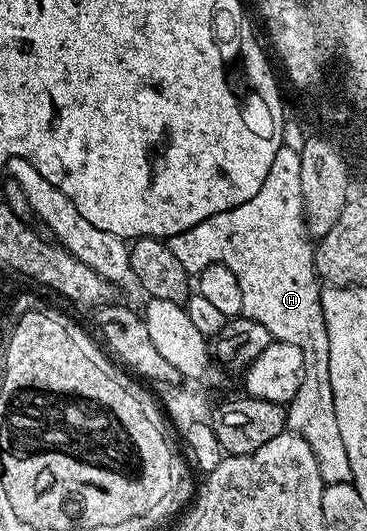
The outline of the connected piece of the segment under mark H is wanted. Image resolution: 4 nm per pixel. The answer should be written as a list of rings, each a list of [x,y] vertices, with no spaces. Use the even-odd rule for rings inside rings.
[[[285,145],[279,149],[273,160],[273,168],[269,168],[265,176],[265,184],[261,184],[253,200],[245,200],[245,204],[237,208],[217,212],[195,226],[190,226],[185,232],[177,232],[172,238],[166,239],[166,243],[169,252],[177,256],[181,268],[185,268],[188,276],[199,275],[214,262],[225,264],[225,268],[229,268],[229,272],[237,276],[237,284],[241,284],[242,317],[257,320],[257,324],[265,324],[274,341],[301,348],[303,383],[301,388],[297,388],[291,401],[286,403],[287,430],[301,436],[301,440],[305,440],[305,444],[313,448],[323,483],[333,485],[350,482],[349,452],[345,452],[345,444],[341,441],[337,408],[333,408],[333,384],[329,384],[329,332],[325,328],[325,316],[321,312],[321,279],[315,273],[313,242],[308,237],[307,221],[303,218],[299,151]]]

